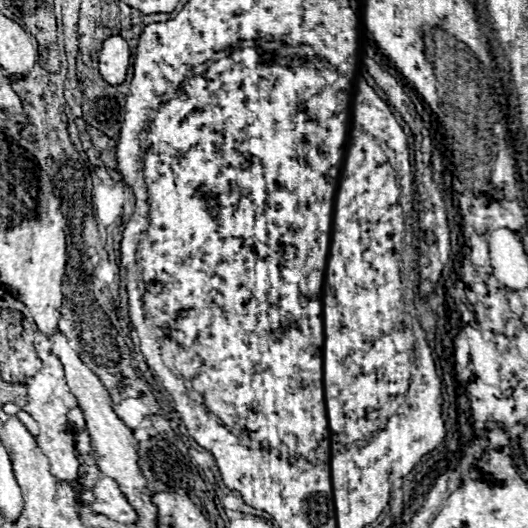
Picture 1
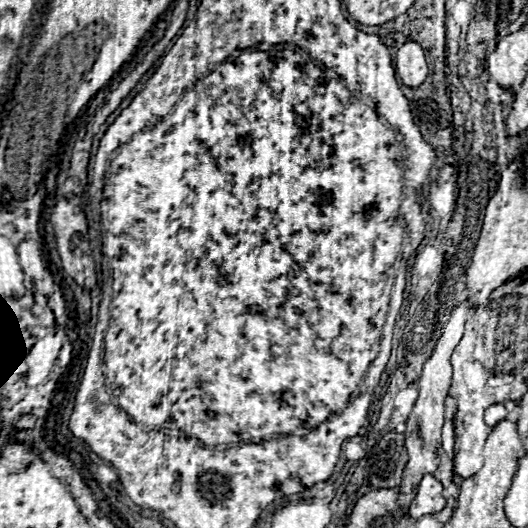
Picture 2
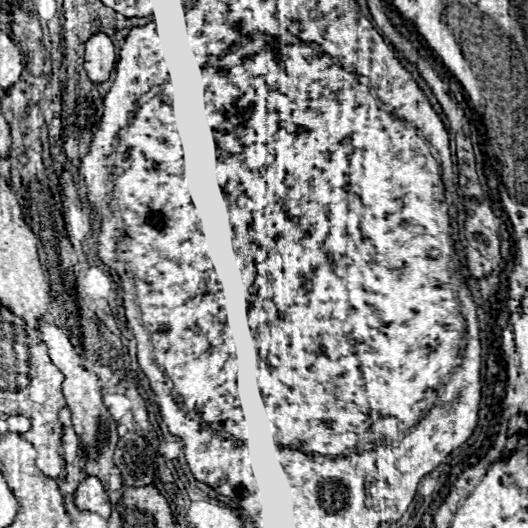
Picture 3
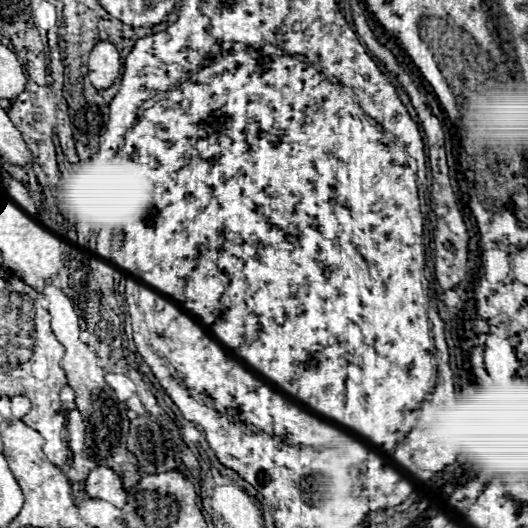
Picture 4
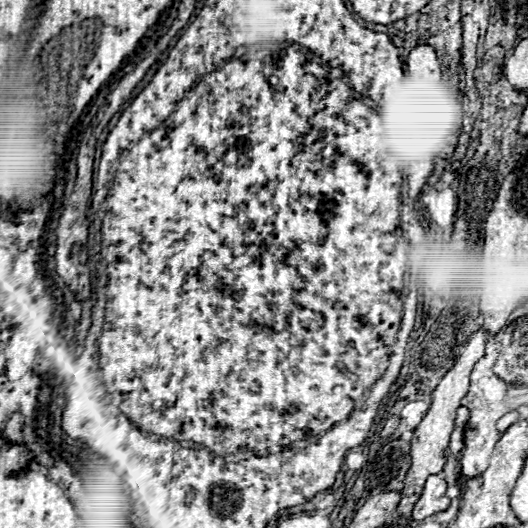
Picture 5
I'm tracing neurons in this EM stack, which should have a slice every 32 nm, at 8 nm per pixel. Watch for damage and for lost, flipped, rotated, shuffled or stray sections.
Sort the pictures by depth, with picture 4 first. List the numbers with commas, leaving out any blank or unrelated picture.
4, 3, 2, 5, 1

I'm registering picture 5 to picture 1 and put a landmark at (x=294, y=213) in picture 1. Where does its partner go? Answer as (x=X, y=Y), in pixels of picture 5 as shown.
(x=247, y=212)

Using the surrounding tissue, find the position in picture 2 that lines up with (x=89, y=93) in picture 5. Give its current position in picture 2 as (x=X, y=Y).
(x=88, y=96)

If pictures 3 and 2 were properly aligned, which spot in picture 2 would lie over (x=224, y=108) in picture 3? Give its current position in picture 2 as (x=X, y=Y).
(x=321, y=116)

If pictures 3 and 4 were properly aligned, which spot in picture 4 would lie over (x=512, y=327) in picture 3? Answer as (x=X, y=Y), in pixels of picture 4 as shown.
(x=480, y=349)

